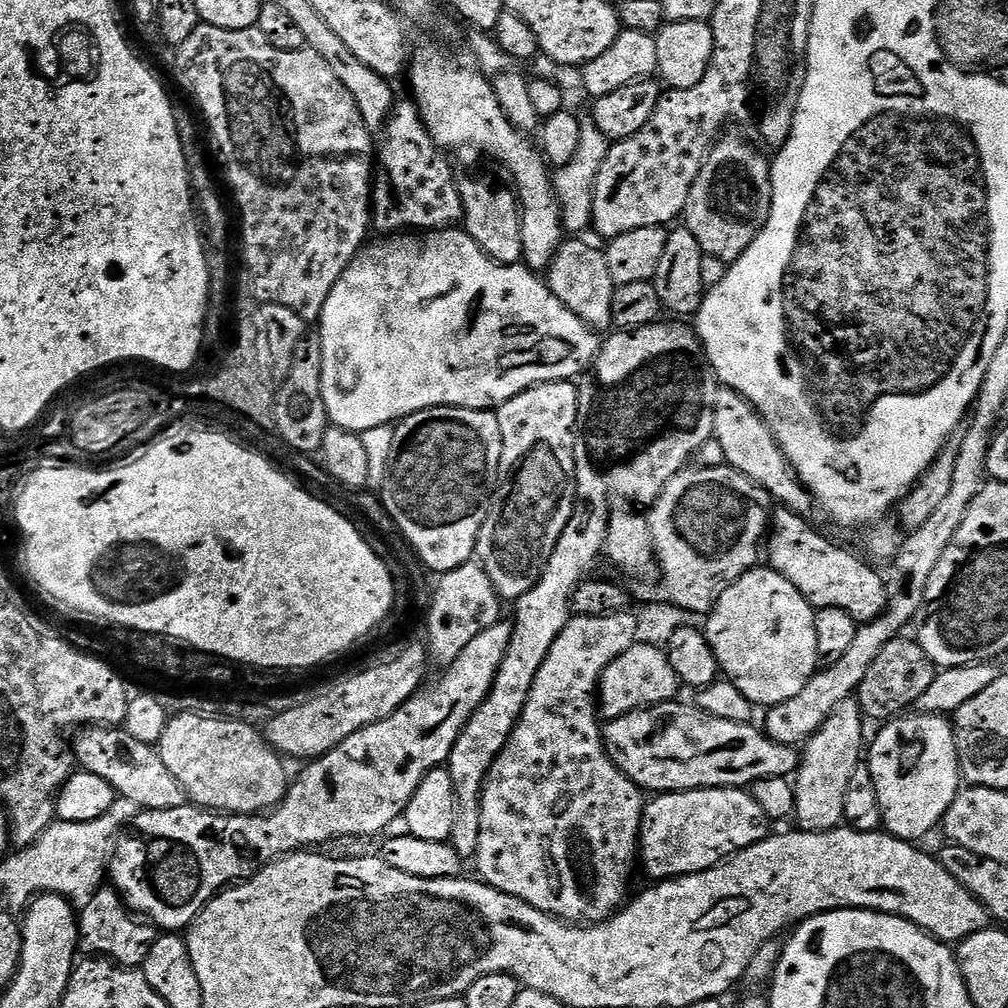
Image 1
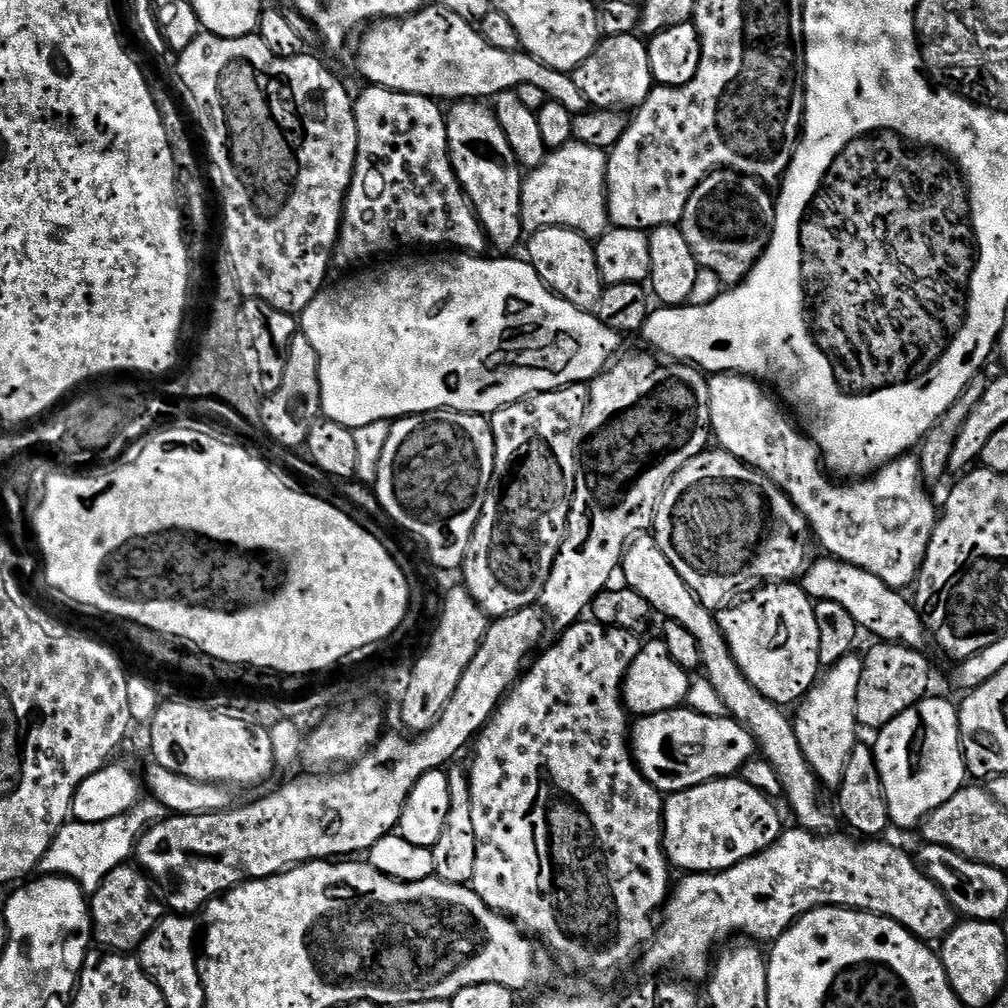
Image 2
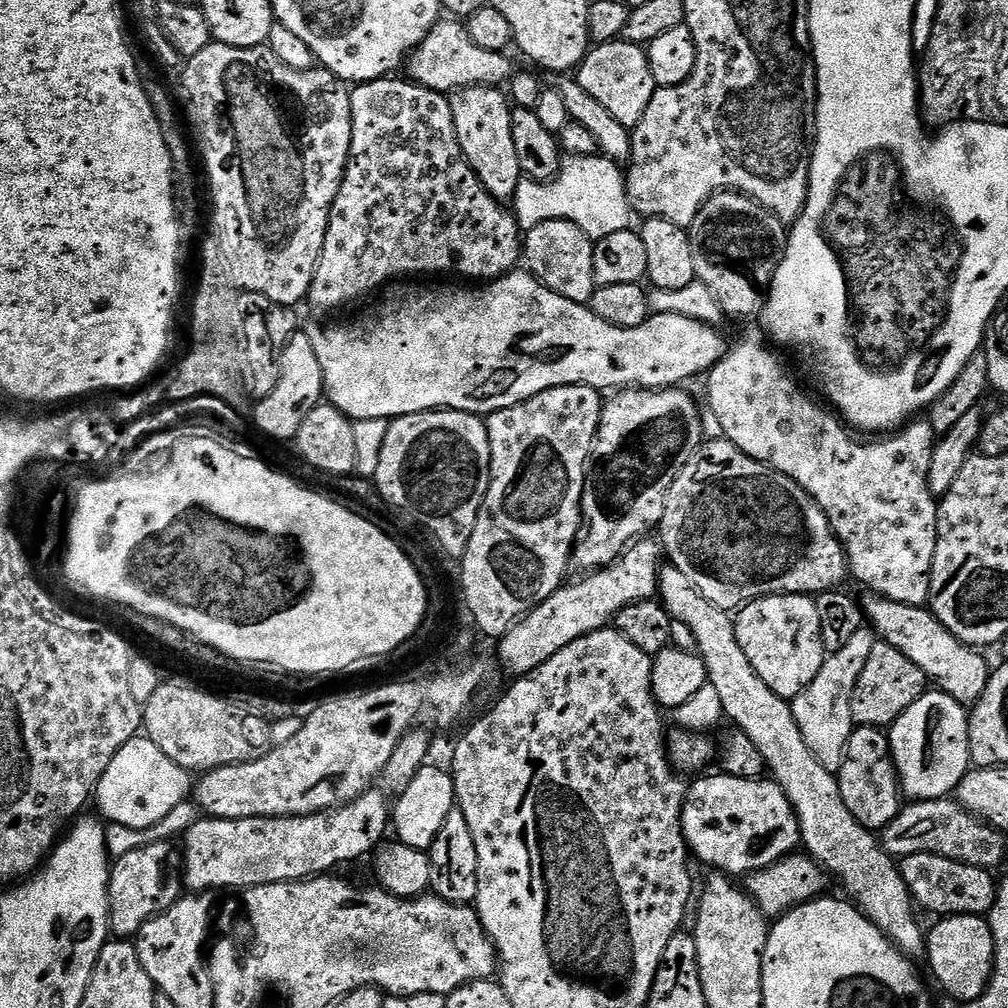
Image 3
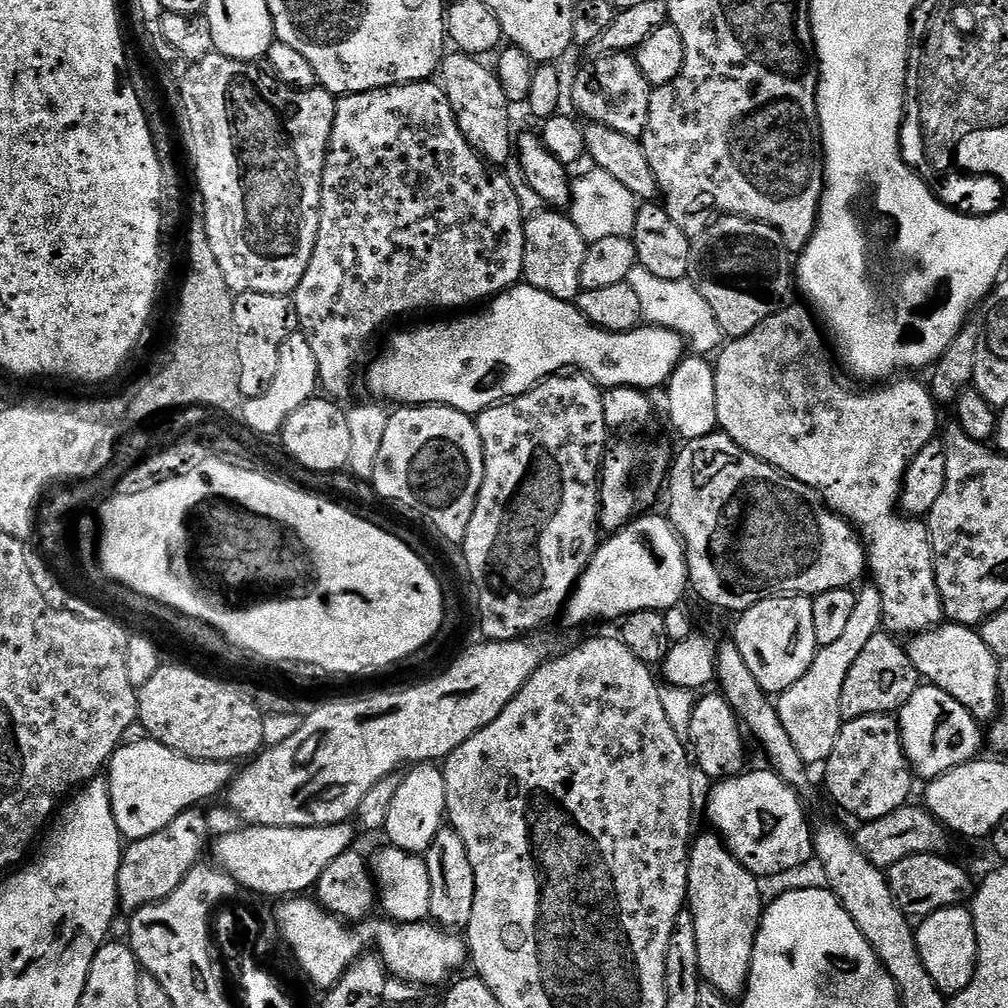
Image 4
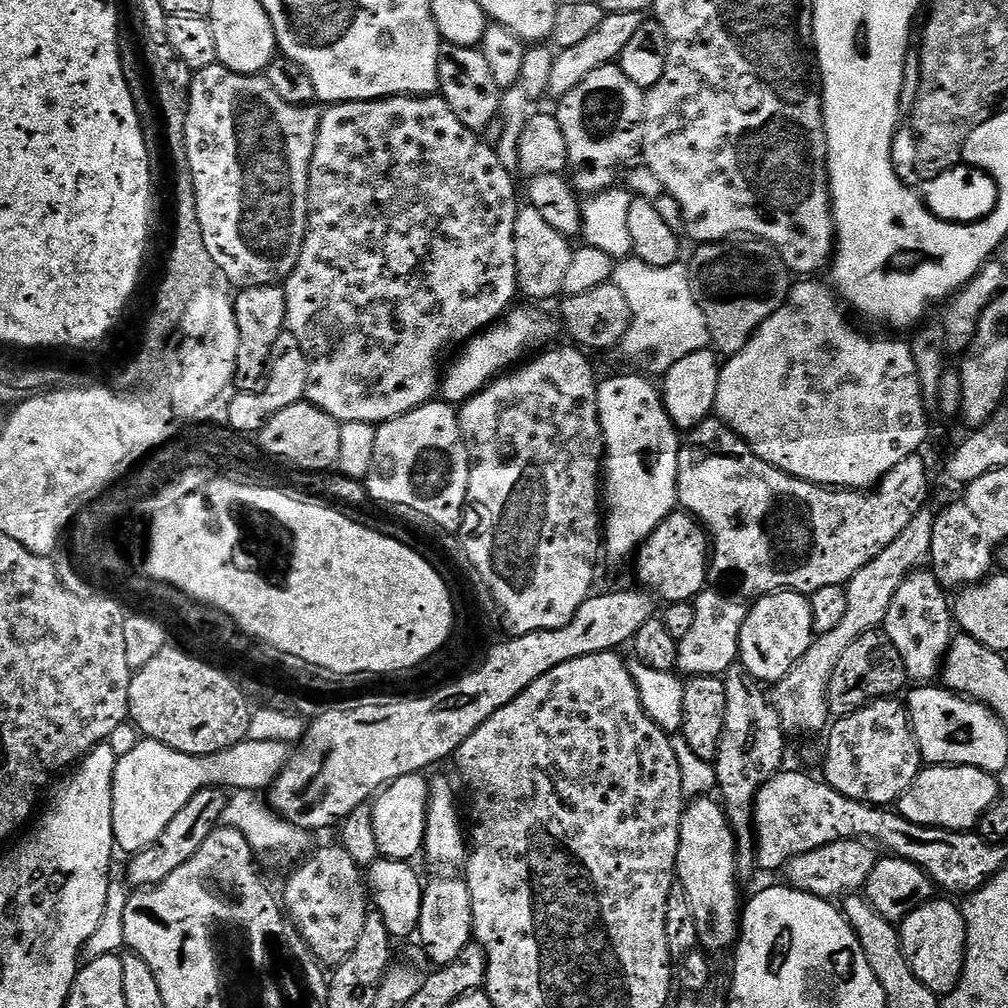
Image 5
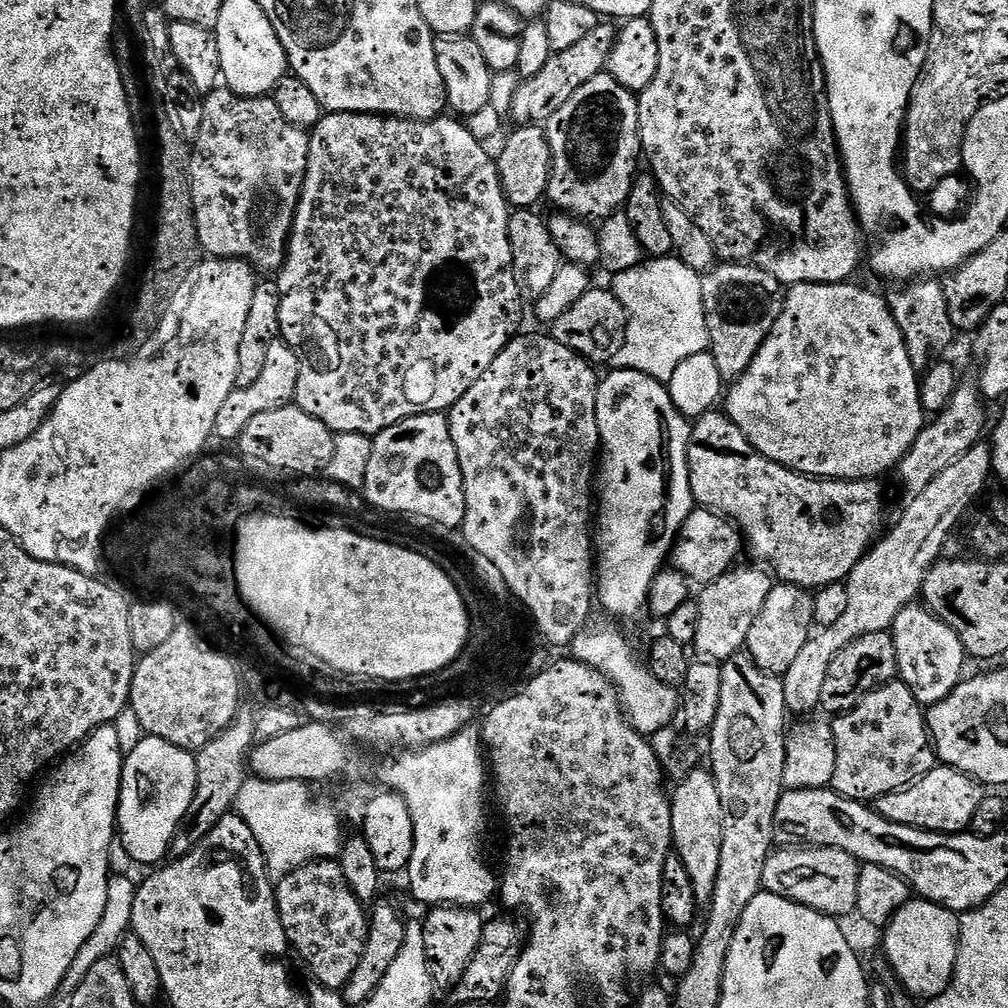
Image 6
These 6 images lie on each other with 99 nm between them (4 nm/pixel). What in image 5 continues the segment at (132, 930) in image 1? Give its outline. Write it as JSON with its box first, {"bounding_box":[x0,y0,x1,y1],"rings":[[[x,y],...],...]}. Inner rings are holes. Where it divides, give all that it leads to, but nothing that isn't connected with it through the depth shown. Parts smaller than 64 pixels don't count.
{"bounding_box":[127,788,229,890],"rings":[[[203,788],[198,794],[194,794],[194,798],[190,798],[188,805],[178,810],[174,822],[170,822],[170,826],[162,830],[162,838],[158,838],[158,842],[143,848],[141,852],[135,853],[129,859],[132,861],[128,864],[127,883],[133,889],[139,890],[153,888],[166,878],[170,878],[170,874],[174,874],[178,866],[182,866],[184,862],[190,862],[190,858],[194,858],[194,854],[202,850],[202,842],[210,838],[212,831],[221,827],[222,814],[229,803],[229,793],[223,788]]]}

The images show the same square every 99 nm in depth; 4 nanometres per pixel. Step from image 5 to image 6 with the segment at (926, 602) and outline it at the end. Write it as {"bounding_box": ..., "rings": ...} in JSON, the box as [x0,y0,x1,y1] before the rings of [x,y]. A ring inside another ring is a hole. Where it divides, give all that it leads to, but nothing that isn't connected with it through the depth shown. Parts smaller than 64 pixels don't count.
{"bounding_box":[891,603,966,706],"rings":[[[923,603],[905,604],[894,618],[891,629],[894,650],[898,650],[898,676],[918,698],[918,702],[931,706],[942,702],[965,679],[966,653],[958,634],[946,622],[929,612]]]}

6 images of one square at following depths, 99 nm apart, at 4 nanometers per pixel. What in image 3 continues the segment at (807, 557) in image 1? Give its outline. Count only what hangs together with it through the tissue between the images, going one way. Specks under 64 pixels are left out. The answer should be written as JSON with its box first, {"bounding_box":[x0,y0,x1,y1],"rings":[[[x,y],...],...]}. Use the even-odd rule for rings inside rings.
{"bounding_box":[862,594,990,706],"rings":[[[875,594],[865,597],[862,600],[864,619],[883,643],[906,654],[906,658],[924,672],[926,679],[959,704],[971,706],[982,698],[988,685],[990,667],[977,649],[954,638],[954,634],[950,634],[950,630],[946,630],[946,626],[942,626],[942,622],[938,622],[936,615],[927,607],[910,606]]]}

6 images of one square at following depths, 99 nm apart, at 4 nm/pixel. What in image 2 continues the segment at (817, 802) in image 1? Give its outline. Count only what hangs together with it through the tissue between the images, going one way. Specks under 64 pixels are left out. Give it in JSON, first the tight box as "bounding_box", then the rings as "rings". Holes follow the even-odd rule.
{"bounding_box":[794,654,863,789],"rings":[[[849,654],[837,664],[831,665],[813,684],[808,695],[799,701],[794,712],[794,723],[798,734],[798,746],[806,754],[812,772],[825,789],[839,789],[842,774],[846,774],[846,762],[858,743],[858,725],[856,707],[858,706],[858,678],[862,678],[863,659],[859,655]]]}

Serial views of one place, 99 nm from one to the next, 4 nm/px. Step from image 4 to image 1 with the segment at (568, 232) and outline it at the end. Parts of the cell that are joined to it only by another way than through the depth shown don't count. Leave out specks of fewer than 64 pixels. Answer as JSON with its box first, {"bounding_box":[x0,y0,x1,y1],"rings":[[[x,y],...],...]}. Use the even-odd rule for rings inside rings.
{"bounding_box":[546,238,618,330],"rings":[[[584,238],[565,239],[560,251],[556,253],[555,261],[546,270],[546,283],[548,289],[558,298],[558,302],[562,302],[562,306],[566,306],[578,318],[582,318],[582,322],[589,328],[601,330],[600,328],[613,327],[614,294],[618,285],[614,278],[610,278],[610,266],[606,266],[606,258],[599,247],[596,249],[594,245],[587,244]]]}

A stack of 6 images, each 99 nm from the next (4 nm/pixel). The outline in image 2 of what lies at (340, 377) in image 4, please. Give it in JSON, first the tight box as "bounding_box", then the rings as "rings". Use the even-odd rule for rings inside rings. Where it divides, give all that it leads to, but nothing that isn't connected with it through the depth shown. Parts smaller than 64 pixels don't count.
{"bounding_box":[334,86,489,264],"rings":[[[375,86],[365,87],[361,96],[354,100],[356,109],[356,125],[358,126],[358,154],[356,155],[356,169],[352,175],[352,185],[348,187],[348,196],[344,200],[344,218],[340,225],[340,239],[336,242],[334,260],[339,264],[360,264],[371,256],[380,256],[383,252],[392,252],[395,248],[416,248],[419,244],[425,244],[428,250],[459,250],[464,254],[484,254],[489,251],[488,235],[476,217],[474,206],[470,198],[462,190],[458,180],[458,174],[450,160],[450,142],[446,136],[448,117],[445,109],[431,96],[419,96],[418,94],[406,94],[395,92]]]}

